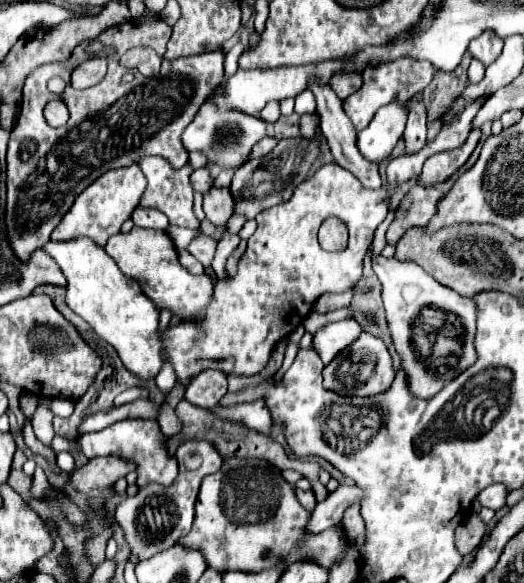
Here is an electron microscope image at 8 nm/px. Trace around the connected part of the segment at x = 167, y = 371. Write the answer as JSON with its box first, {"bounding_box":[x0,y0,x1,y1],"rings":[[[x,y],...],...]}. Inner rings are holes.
{"bounding_box":[155,360,176,397],"rings":[[[164,360],[163,368],[155,378],[155,382],[164,394],[164,397],[173,389],[176,384],[176,380],[176,374],[171,366],[171,363]]]}

